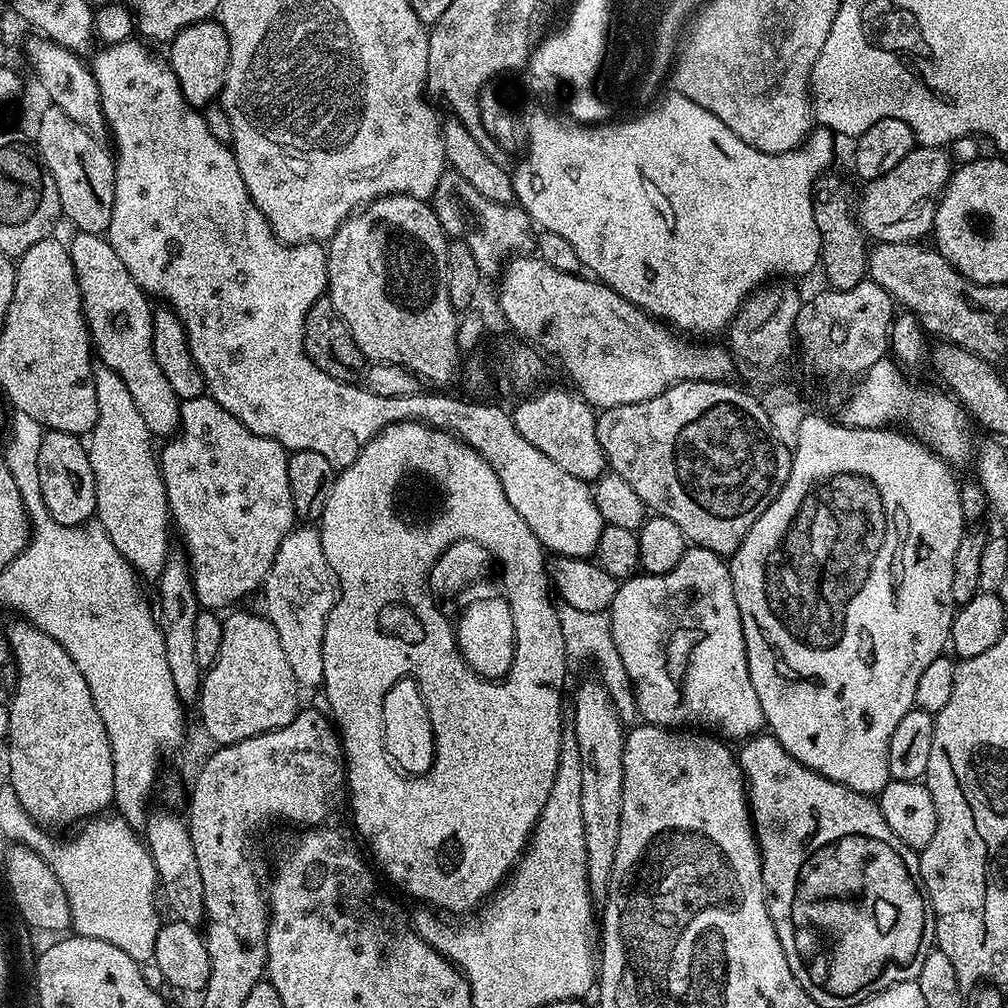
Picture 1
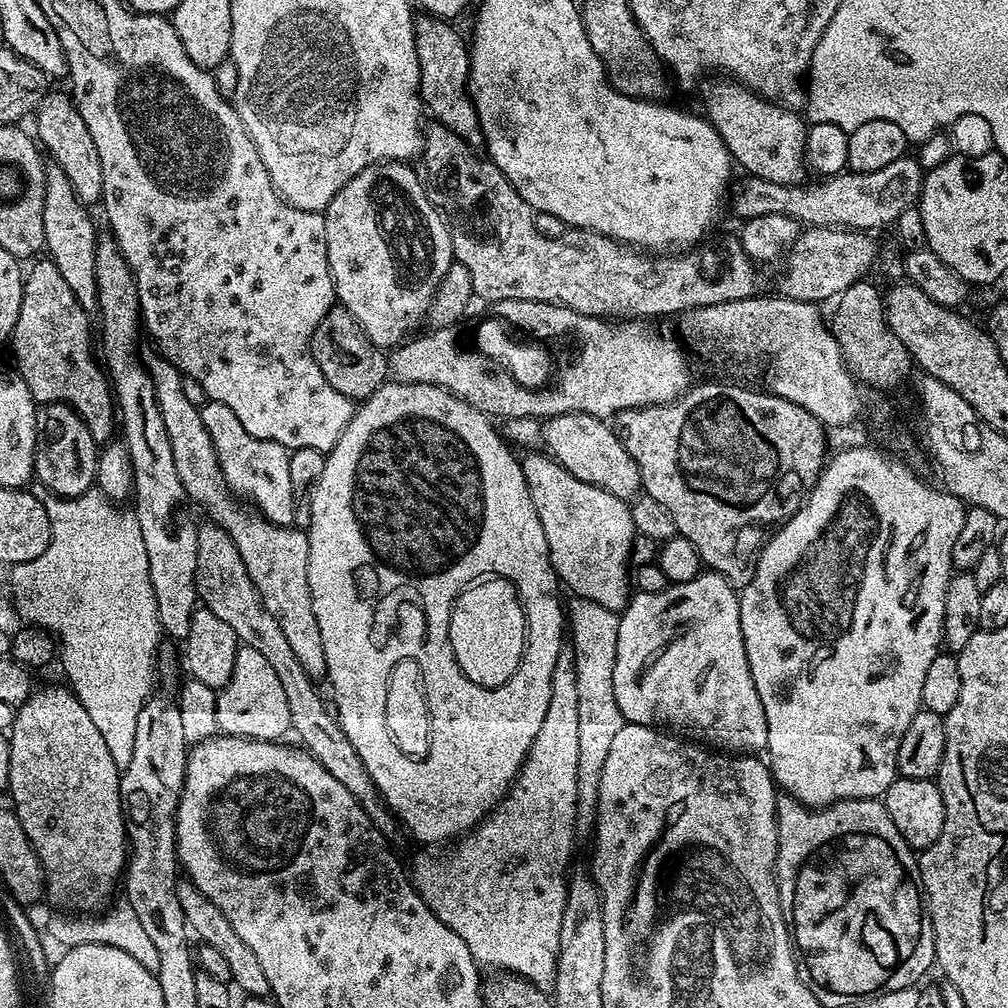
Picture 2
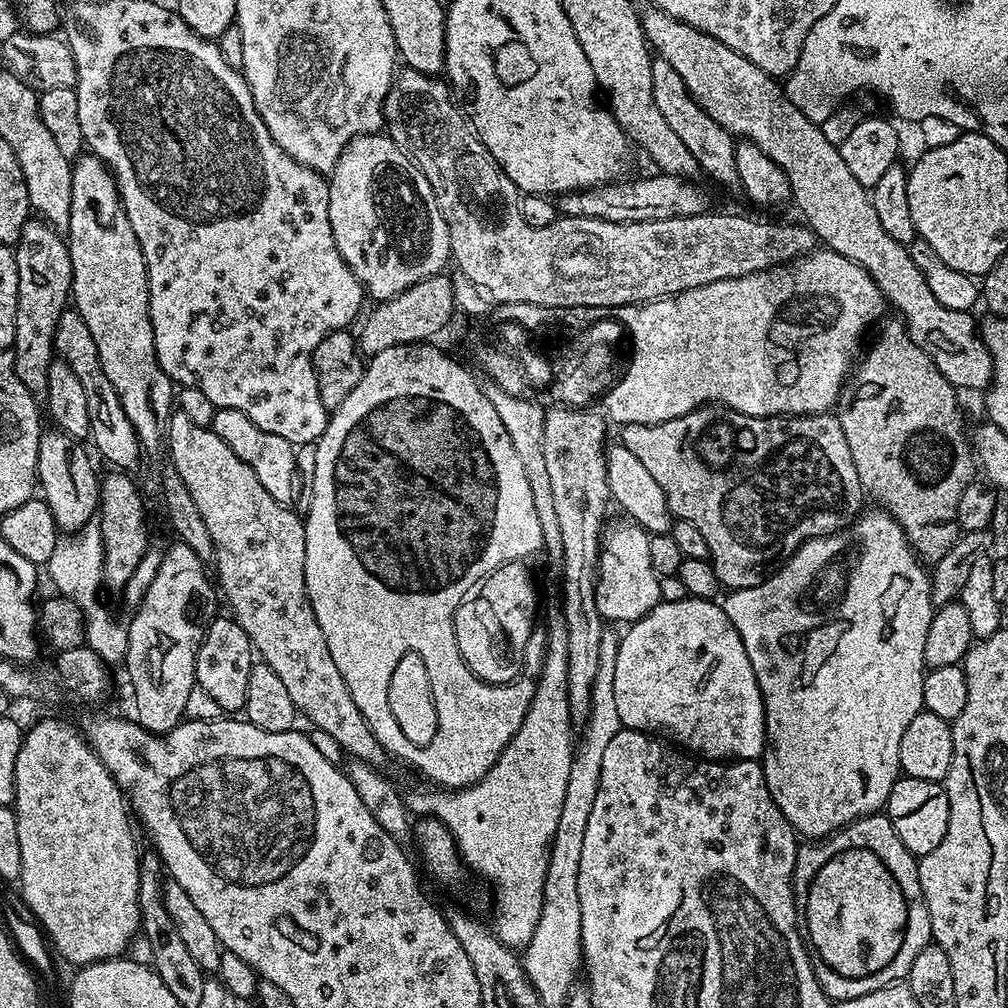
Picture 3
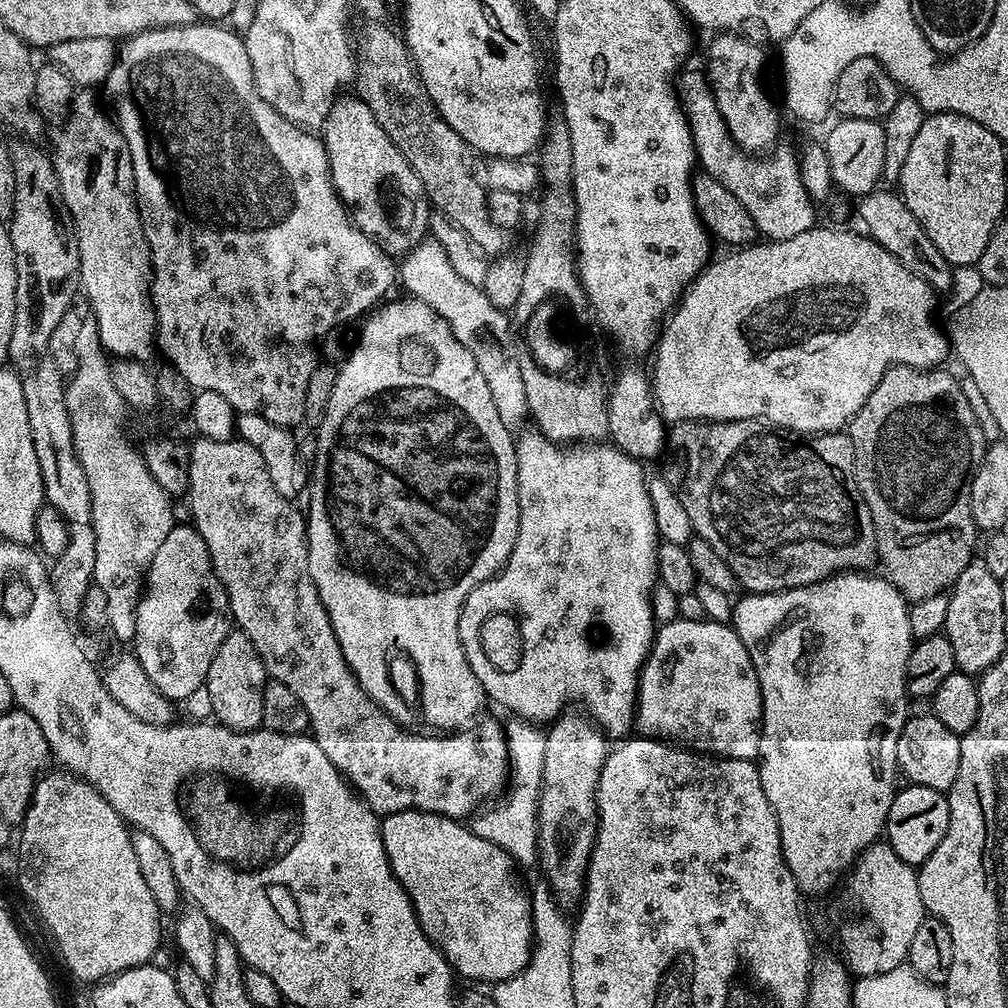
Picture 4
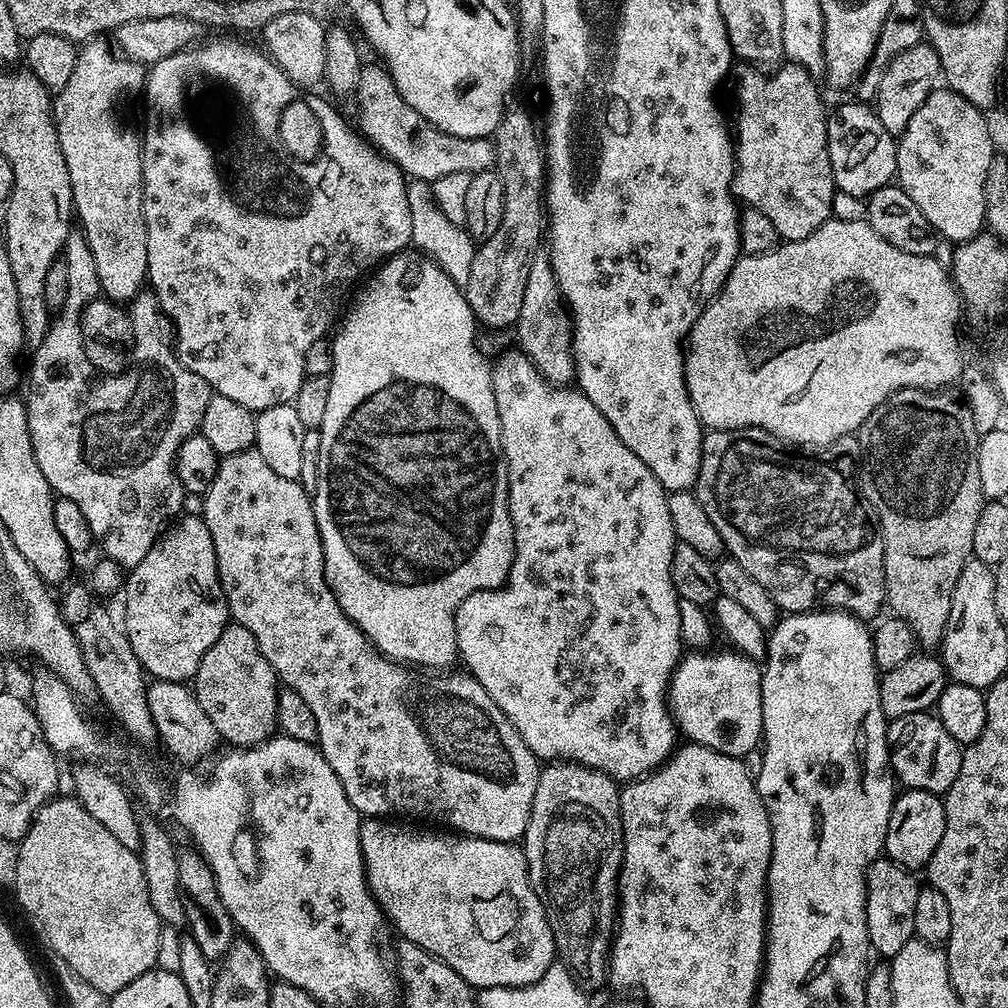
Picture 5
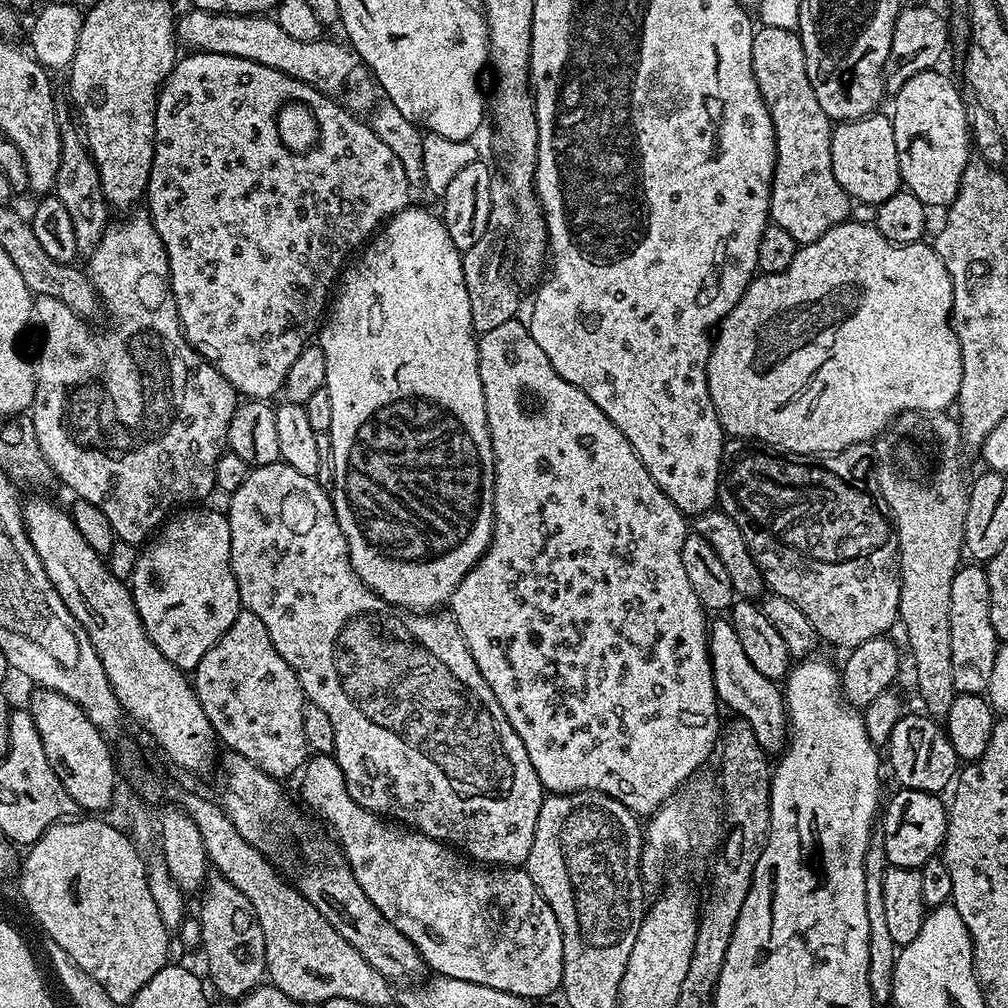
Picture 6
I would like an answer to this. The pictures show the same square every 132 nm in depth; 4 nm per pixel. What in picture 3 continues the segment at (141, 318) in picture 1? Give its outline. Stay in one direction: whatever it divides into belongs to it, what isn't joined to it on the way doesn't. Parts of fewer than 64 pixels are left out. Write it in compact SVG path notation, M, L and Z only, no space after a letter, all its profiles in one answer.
M178 410L168 420L166 452L172 455L170 462L182 476L210 532L219 591L223 599L228 599L231 615L246 630L255 655L278 674L303 719L305 716L318 731L341 744L352 760L380 766L386 760L384 747L374 738L366 718L362 718L362 710L354 706L354 698L350 698L350 690L342 682L334 658L330 658L322 626L314 618L304 581L303 519L296 517L289 505L270 498L266 486L258 482L258 474L216 432L194 426Z

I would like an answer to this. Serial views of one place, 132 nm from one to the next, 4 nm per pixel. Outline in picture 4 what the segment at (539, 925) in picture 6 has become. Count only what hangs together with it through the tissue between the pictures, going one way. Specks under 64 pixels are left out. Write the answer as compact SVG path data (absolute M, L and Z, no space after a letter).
M406 810L405 812L387 813L380 820L380 833L386 846L388 860L392 863L392 869L400 880L400 885L402 885L408 897L412 900L412 905L418 914L418 922L422 926L422 930L432 939L434 946L445 956L448 963L452 965L459 975L461 972L462 975L469 976L472 980L499 982L501 980L509 980L509 978L516 976L526 967L528 960L532 956L532 945L534 943L532 935L532 901L529 893L520 889L520 876L516 873L518 865L509 852L494 846L494 842L486 842L486 838L478 838L478 834L474 834L467 823L451 820L448 816L439 816L433 812Z

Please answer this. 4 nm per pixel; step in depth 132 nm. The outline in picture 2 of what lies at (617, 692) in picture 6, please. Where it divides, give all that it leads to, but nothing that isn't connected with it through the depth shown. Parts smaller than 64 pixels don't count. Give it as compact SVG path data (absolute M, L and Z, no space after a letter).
M484 578L479 582L473 583L471 586L463 589L457 597L455 604L452 605L452 616L448 619L448 646L454 654L454 658L458 662L458 666L462 670L462 674L466 674L466 678L470 678L470 682L474 682L483 688L497 688L503 684L507 684L520 665L522 649L526 643L526 621L524 618L524 605L519 596L516 594L515 583L511 580L501 580L499 578Z

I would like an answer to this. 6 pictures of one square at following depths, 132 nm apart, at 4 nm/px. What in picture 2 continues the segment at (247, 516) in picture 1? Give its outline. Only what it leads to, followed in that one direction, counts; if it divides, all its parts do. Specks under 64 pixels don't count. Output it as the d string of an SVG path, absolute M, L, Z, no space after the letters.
M208 400L199 405L199 410L202 426L206 426L206 434L210 434L214 454L229 488L272 524L291 525L294 518L294 490L290 490L289 449L278 442L246 434L246 426L242 426L234 410L230 410L230 406L222 406L222 402Z

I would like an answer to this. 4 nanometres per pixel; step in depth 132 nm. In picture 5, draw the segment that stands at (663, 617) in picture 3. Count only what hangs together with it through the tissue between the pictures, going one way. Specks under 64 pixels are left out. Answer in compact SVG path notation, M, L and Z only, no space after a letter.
M692 650L681 659L680 663L676 665L672 680L668 683L668 711L672 714L672 719L675 720L679 735L685 741L701 744L710 750L718 750L722 754L730 754L731 756L738 756L741 758L747 757L747 752L752 752L761 747L762 737L764 734L764 715L762 714L762 686L760 685L760 678L762 675L762 668L757 661L746 658L741 652L735 650L727 650L728 652L712 652L713 650Z

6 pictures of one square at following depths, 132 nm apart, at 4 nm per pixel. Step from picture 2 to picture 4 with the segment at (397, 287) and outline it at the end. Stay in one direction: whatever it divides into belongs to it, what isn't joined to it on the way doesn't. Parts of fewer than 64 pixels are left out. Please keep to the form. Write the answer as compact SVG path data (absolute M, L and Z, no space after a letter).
M341 95L332 103L330 114L322 125L322 139L328 154L328 165L332 170L332 184L344 207L350 210L353 224L358 225L373 240L383 242L393 253L407 254L429 235L428 223L434 217L434 209L418 174L414 174L410 162L406 162L398 146L390 142L386 130L378 126L378 118L374 118L370 106L366 106L359 95L347 95Z

